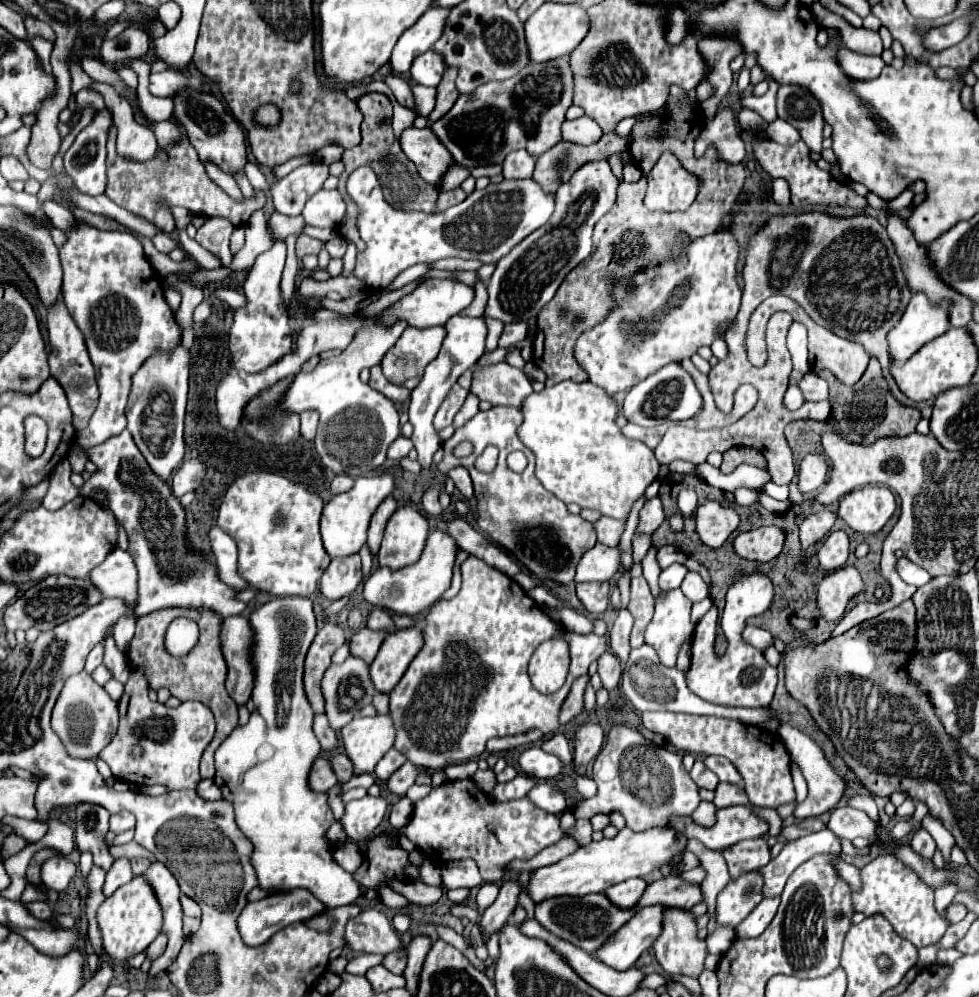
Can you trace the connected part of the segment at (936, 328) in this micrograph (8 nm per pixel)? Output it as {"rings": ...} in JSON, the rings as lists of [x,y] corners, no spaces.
{"rings":[[[924,294],[912,296],[900,322],[888,332],[888,350],[894,364],[906,362],[930,340],[948,330],[948,302],[932,308]]]}

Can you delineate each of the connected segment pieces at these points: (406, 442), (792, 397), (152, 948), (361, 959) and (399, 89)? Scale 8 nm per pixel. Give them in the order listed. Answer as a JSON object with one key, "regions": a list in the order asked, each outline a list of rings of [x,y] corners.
{"regions":[[[[399,436],[388,449],[387,458],[391,461],[400,461],[407,457],[409,452],[414,448],[410,438]]],[[[788,386],[786,396],[784,396],[784,406],[788,410],[798,410],[802,404],[804,404],[804,398],[800,394],[800,388],[798,386]]],[[[160,934],[160,936],[158,936],[158,938],[148,946],[146,956],[148,956],[150,960],[156,960],[156,958],[166,950],[166,942],[168,942],[168,940],[166,940],[166,936],[164,936],[164,934]]],[[[360,954],[360,956],[356,956],[356,958],[352,958],[350,962],[348,962],[348,970],[352,972],[352,974],[366,974],[366,970],[368,968],[372,968],[372,966],[376,966],[376,964],[380,964],[384,960],[384,956],[370,956],[370,954]]],[[[386,64],[386,66],[382,66],[380,74],[384,76],[384,80],[386,80],[386,84],[390,86],[392,94],[396,96],[396,100],[398,100],[402,106],[408,106],[410,110],[414,110],[414,112],[416,112],[416,102],[414,102],[414,96],[412,96],[412,88],[410,88],[410,84],[408,84],[408,82],[404,82],[402,78],[392,76],[392,74],[388,72],[388,64]]]]}

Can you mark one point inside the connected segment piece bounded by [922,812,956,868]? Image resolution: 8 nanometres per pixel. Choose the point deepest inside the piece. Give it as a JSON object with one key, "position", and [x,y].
{"position":[945,840]}

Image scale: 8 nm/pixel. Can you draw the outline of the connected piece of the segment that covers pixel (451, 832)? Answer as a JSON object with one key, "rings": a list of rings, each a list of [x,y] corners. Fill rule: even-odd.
{"rings":[[[464,778],[434,786],[428,796],[418,800],[410,822],[396,830],[396,838],[400,836],[408,836],[438,866],[462,858],[474,858],[484,882],[498,882],[512,860],[530,860],[560,838],[574,838],[578,846],[590,844],[592,824],[590,820],[580,818],[572,828],[562,830],[560,820],[554,814],[540,810],[528,796],[508,802],[496,802],[490,796],[480,798],[476,782]]]}

